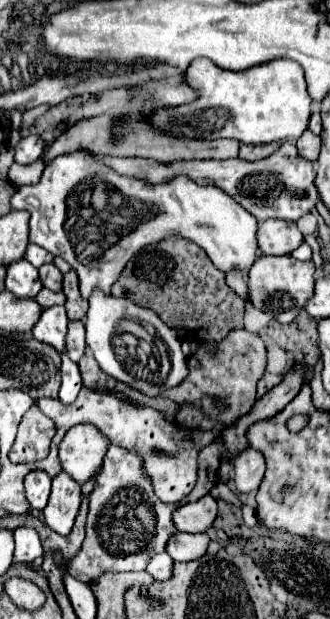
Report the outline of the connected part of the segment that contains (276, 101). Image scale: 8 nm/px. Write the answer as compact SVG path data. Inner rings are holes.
M195 59L187 67L183 83L187 83L197 93L197 99L175 107L155 107L145 119L159 133L193 137L193 139L239 139L246 144L261 144L285 141L289 137L297 139L307 129L307 121L311 115L311 97L307 95L303 69L295 61L279 59L279 61L269 61L267 65L257 65L257 69L247 69L245 73L231 73L219 69L213 61Z

